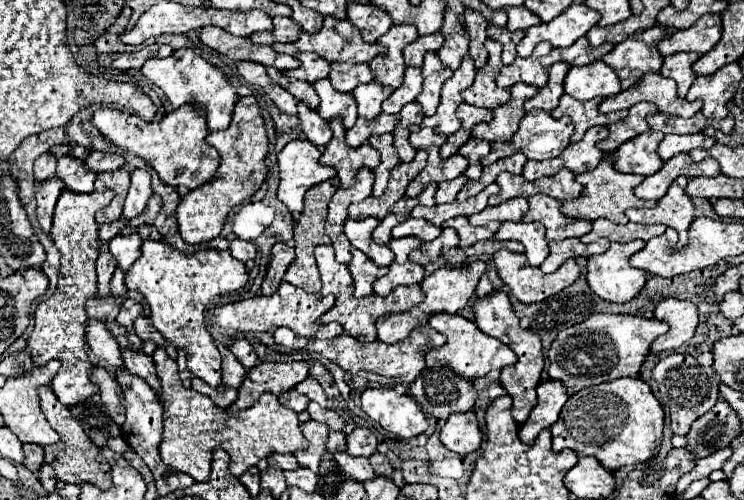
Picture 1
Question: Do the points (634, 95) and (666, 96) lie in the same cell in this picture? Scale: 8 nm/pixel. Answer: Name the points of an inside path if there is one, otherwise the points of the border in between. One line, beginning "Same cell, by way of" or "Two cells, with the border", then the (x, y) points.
Same cell, by way of (653, 88)

